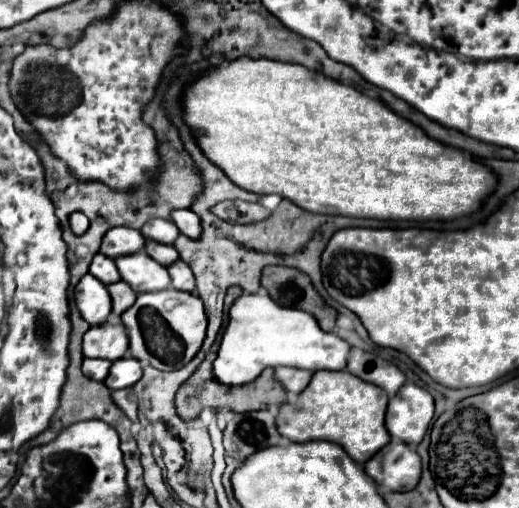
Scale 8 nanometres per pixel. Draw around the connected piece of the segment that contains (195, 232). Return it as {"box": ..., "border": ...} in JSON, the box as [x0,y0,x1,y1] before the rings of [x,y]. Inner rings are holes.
{"box":[171,209,201,239],"border":[[[179,209],[171,213],[173,223],[179,227],[179,231],[191,239],[199,239],[201,237],[201,219],[197,219],[197,215],[191,209]]]}

